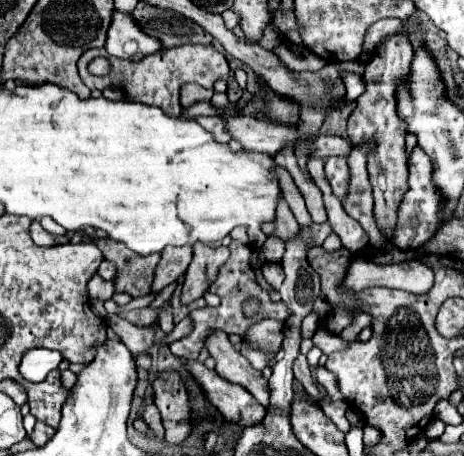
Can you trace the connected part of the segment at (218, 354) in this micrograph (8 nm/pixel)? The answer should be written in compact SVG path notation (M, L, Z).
M213 330L205 340L205 348L209 350L211 358L215 358L215 370L219 376L245 386L263 406L269 404L267 380L261 376L259 370L251 368L251 364L231 346L223 330Z

